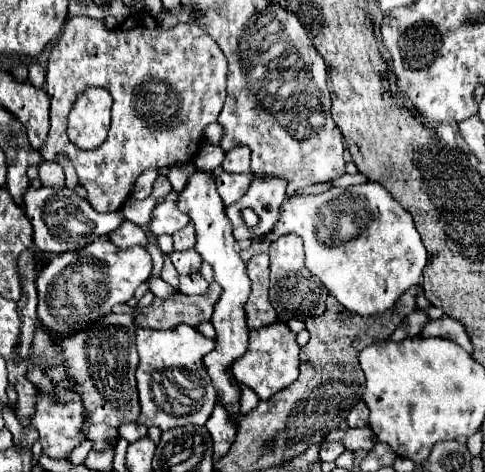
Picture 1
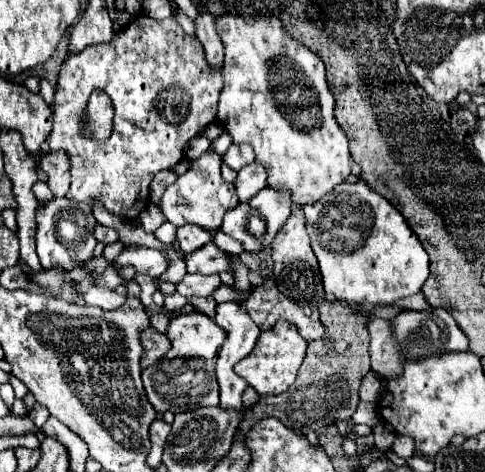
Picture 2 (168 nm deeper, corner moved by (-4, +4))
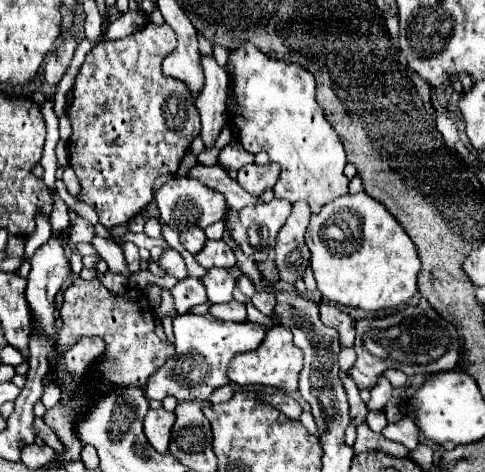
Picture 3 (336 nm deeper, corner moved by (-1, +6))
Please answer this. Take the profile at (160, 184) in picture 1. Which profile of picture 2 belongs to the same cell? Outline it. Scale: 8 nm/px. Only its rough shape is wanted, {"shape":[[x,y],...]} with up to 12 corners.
{"shape":[[160,170],[150,186],[150,200],[160,202],[164,190],[178,176]]}

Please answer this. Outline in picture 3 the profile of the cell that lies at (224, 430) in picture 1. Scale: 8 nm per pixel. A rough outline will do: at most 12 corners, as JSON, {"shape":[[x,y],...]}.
{"shape":[[209,268],[201,282],[213,304],[233,300],[235,278]]}

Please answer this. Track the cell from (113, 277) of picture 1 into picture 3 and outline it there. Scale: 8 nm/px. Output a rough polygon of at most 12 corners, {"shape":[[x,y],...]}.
{"shape":[[173,248],[163,252],[159,264],[177,280],[189,278],[183,256]]}

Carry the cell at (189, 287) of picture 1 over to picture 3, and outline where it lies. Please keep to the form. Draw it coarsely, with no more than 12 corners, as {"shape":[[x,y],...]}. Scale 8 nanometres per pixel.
{"shape":[[187,278],[171,288],[179,316],[207,300],[201,280]]}

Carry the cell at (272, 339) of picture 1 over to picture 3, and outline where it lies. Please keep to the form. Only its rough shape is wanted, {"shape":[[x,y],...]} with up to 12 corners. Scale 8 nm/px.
{"shape":[[273,326],[255,352],[231,360],[241,386],[295,392],[303,350]]}

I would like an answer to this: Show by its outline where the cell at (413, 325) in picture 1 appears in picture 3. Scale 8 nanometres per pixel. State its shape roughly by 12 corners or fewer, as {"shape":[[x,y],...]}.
{"shape":[[319,306],[323,324],[335,328],[343,346],[355,340],[353,318],[329,306]]}

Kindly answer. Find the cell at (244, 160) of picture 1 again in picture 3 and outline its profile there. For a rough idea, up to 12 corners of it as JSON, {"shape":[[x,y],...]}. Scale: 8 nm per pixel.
{"shape":[[231,140],[219,154],[227,170],[253,164],[253,154],[239,140]]}

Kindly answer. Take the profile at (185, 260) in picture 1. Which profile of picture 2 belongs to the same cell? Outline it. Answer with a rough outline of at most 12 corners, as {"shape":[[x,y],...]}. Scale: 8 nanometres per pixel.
{"shape":[[214,242],[186,254],[188,272],[228,270]]}

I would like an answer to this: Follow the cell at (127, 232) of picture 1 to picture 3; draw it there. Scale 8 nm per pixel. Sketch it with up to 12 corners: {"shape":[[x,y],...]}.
{"shape":[[69,208],[71,244],[91,242],[93,224]]}

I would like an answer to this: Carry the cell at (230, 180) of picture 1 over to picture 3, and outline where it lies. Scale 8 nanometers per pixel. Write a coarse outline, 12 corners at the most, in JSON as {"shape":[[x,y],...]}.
{"shape":[[277,162],[247,164],[237,182],[253,196],[275,186],[281,174]]}

